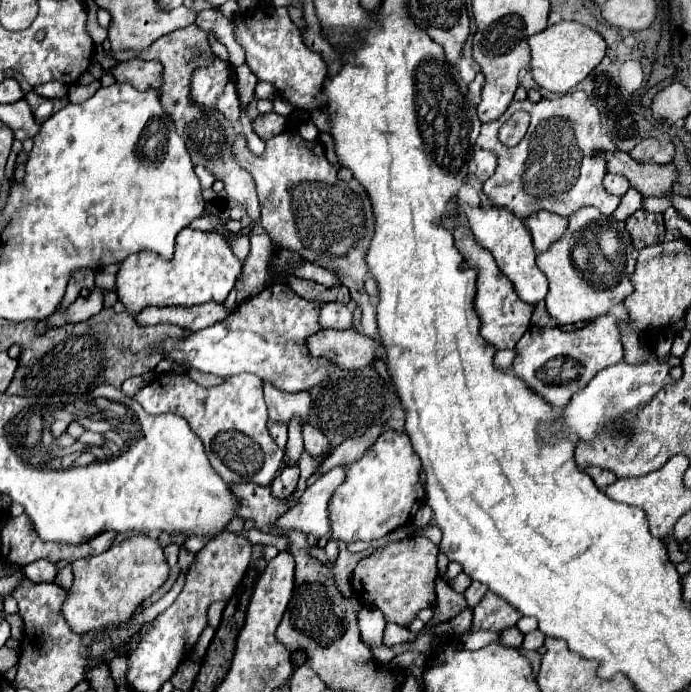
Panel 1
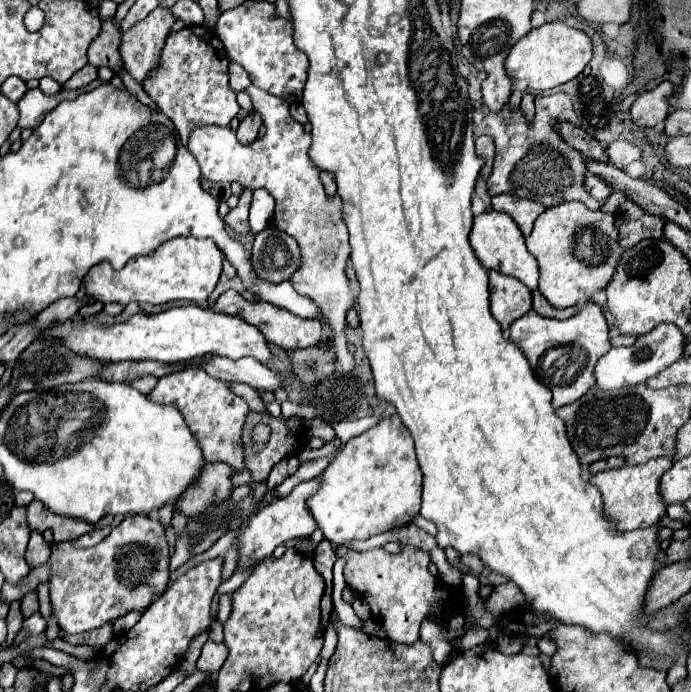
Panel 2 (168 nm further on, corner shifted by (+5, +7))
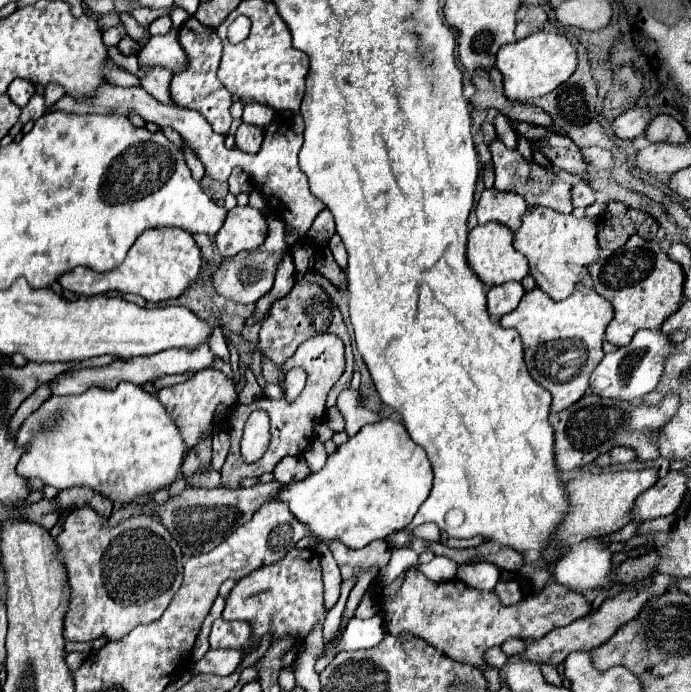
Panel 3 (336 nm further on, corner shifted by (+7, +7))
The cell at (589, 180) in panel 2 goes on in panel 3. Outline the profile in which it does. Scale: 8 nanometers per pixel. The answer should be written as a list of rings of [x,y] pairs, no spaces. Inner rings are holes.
[[[579,180],[575,186],[573,186],[573,206],[575,206],[575,214],[579,214],[579,212],[583,212],[587,206],[591,206],[595,202],[595,190],[587,184],[587,182],[583,182],[583,180]]]

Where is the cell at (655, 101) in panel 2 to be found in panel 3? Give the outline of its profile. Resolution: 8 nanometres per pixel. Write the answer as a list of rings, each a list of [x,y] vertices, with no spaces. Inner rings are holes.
[[[629,108],[625,110],[621,116],[615,118],[615,122],[611,124],[613,132],[619,136],[619,138],[637,138],[641,134],[645,134],[645,128],[649,126],[649,116],[647,116],[647,110],[645,108]]]

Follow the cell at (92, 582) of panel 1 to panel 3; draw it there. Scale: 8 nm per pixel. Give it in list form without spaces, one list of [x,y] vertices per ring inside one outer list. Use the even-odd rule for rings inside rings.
[[[77,508],[67,516],[63,532],[55,538],[57,558],[61,560],[67,572],[67,582],[71,588],[69,608],[65,614],[67,630],[63,634],[73,642],[89,642],[99,636],[107,636],[109,640],[119,640],[137,624],[147,624],[157,620],[163,614],[163,610],[169,606],[171,598],[175,596],[183,580],[181,548],[157,516],[137,514],[109,530],[105,524],[107,520],[103,520],[95,510]]]

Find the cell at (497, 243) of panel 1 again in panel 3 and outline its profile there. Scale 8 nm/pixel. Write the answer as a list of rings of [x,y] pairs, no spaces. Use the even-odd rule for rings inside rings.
[[[497,222],[479,224],[469,232],[467,260],[485,286],[495,286],[509,280],[523,280],[529,274],[529,262],[523,258],[521,252],[513,248],[513,232],[509,232],[503,224]]]

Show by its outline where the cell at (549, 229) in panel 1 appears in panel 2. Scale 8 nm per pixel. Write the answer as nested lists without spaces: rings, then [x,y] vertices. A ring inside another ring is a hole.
[[[499,194],[491,198],[491,208],[497,212],[507,212],[519,226],[519,230],[523,232],[523,236],[527,236],[533,228],[533,222],[537,220],[537,216],[545,210],[541,204],[535,204],[531,200],[523,200],[519,196],[507,196],[507,194]]]

